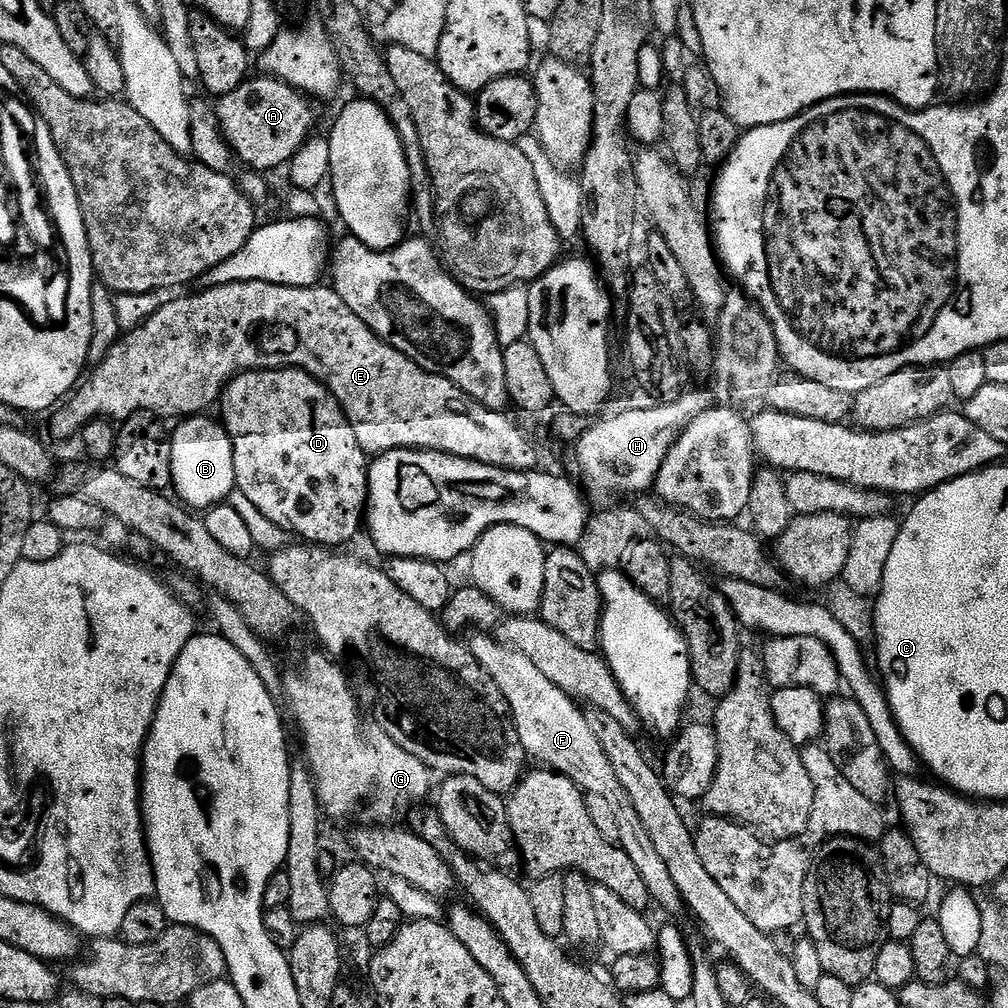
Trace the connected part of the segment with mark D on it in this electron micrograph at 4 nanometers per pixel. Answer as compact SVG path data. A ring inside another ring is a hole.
M261 368L250 372L241 372L232 377L224 386L218 401L219 419L222 421L228 437L232 443L234 456L235 489L246 494L251 502L270 520L274 525L283 528L293 537L307 542L312 546L323 546L329 550L339 549L339 544L355 538L362 532L362 521L366 516L366 503L368 501L368 465L370 457L368 453L358 446L358 438L354 438L354 430L346 418L346 414L340 408L332 393L325 384L313 378L308 372L300 368Z

